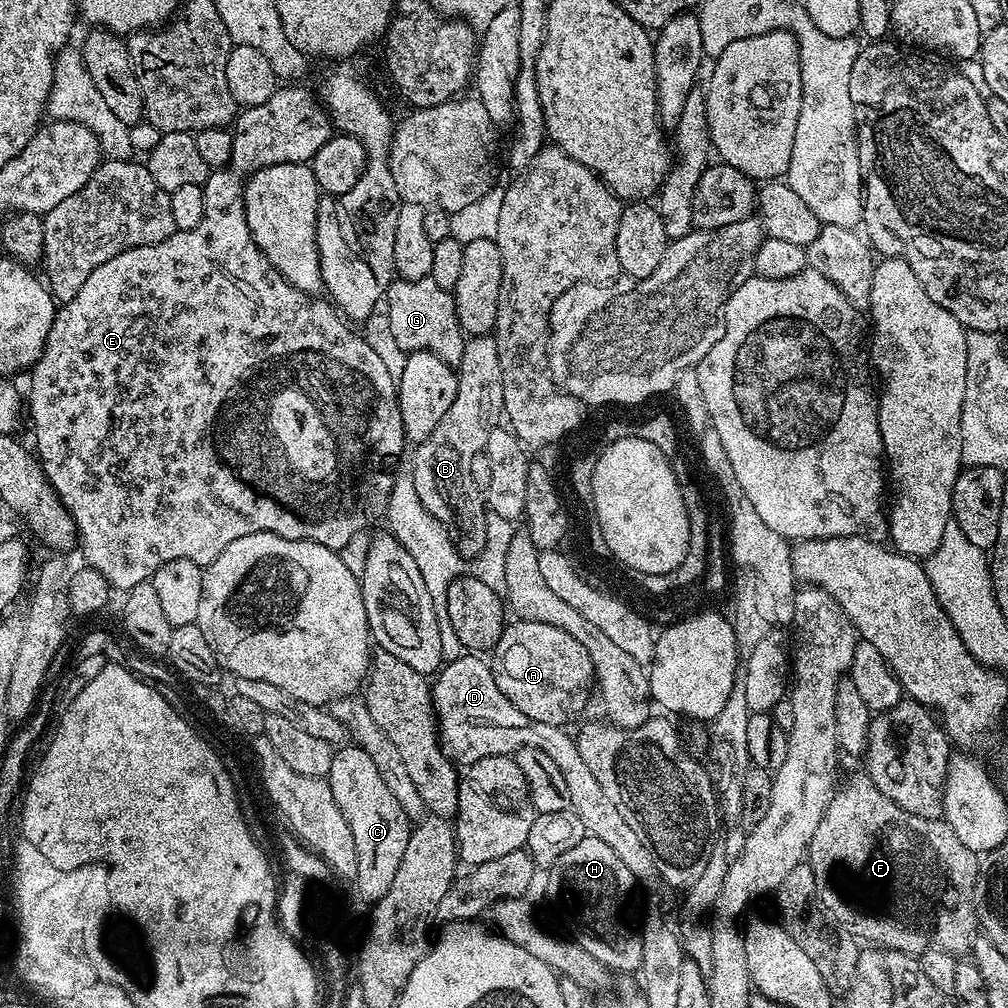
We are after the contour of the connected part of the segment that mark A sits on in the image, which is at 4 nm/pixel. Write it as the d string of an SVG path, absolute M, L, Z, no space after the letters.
M513 619L490 653L494 681L506 698L537 722L568 726L594 696L596 671L586 646L558 626Z

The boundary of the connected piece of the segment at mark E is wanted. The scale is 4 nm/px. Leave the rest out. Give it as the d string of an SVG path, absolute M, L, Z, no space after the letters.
M280 86L277 87L274 94L270 94L270 98L266 98L266 102L262 102L262 106L243 109L234 121L232 149L230 150L228 163L222 168L209 171L208 181L202 186L204 189L202 194L202 222L198 222L198 226L194 226L194 230L176 231L172 236L166 238L165 241L158 242L156 245L140 245L137 248L128 249L124 253L118 254L117 257L110 258L102 266L98 266L90 274L86 282L82 283L74 299L68 304L60 304L57 307L56 317L50 326L50 334L46 338L46 346L42 350L36 365L30 369L32 385L29 386L28 392L26 388L26 408L27 411L28 408L32 411L32 424L36 427L35 455L40 461L40 465L44 467L44 473L49 482L51 482L52 488L59 494L61 502L64 503L66 510L74 518L78 537L78 552L84 555L83 563L87 567L93 568L98 574L102 574L102 578L106 578L109 589L116 590L116 588L120 588L119 591L121 593L128 592L134 586L138 586L138 582L151 580L154 573L158 570L158 566L162 566L166 562L174 562L174 558L186 558L190 562L201 566L212 564L214 558L218 558L218 554L222 554L222 550L226 550L226 546L230 546L230 542L234 542L234 538L242 538L246 534L269 532L282 538L318 542L327 548L344 550L344 547L371 522L372 516L378 515L379 512L381 515L388 507L390 490L394 486L398 475L396 459L403 454L404 447L406 447L400 403L396 397L397 381L390 378L390 370L386 370L386 365L382 363L382 358L378 358L376 351L370 350L370 346L364 341L363 335L359 331L351 332L347 328L349 325L342 319L341 313L327 299L309 298L305 293L299 292L293 284L287 284L277 274L272 263L264 257L260 252L259 246L254 242L248 224L242 222L242 201L244 199L246 178L251 177L252 173L257 172L258 169L268 168L272 164L308 164L314 158L314 154L318 154L318 150L322 150L325 142L334 135L334 125L327 111L323 107L318 106L314 96L313 100L311 94L304 88L284 88L284 86Z

